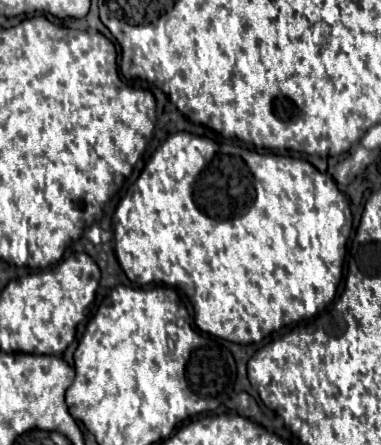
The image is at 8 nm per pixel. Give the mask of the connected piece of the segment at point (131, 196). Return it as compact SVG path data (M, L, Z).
M178 132L154 152L118 204L112 226L116 257L132 282L182 288L194 304L194 322L202 332L252 344L290 324L312 320L335 300L352 214L336 182L306 160L258 154L242 146L228 148L204 136Z

